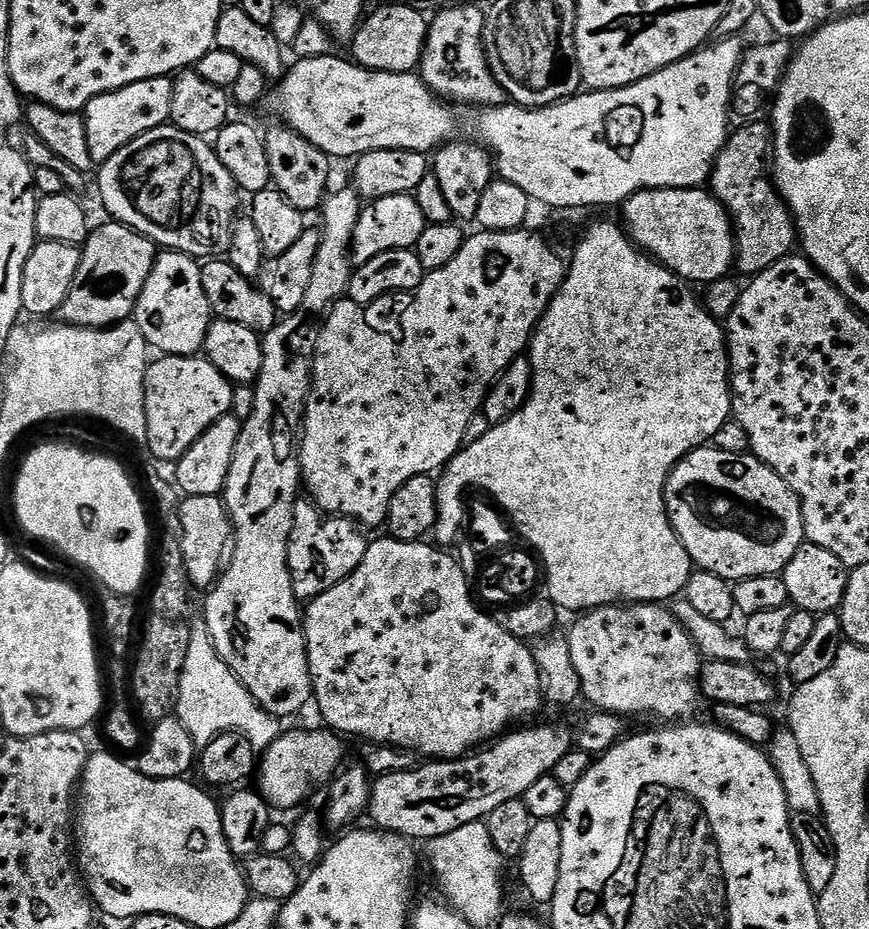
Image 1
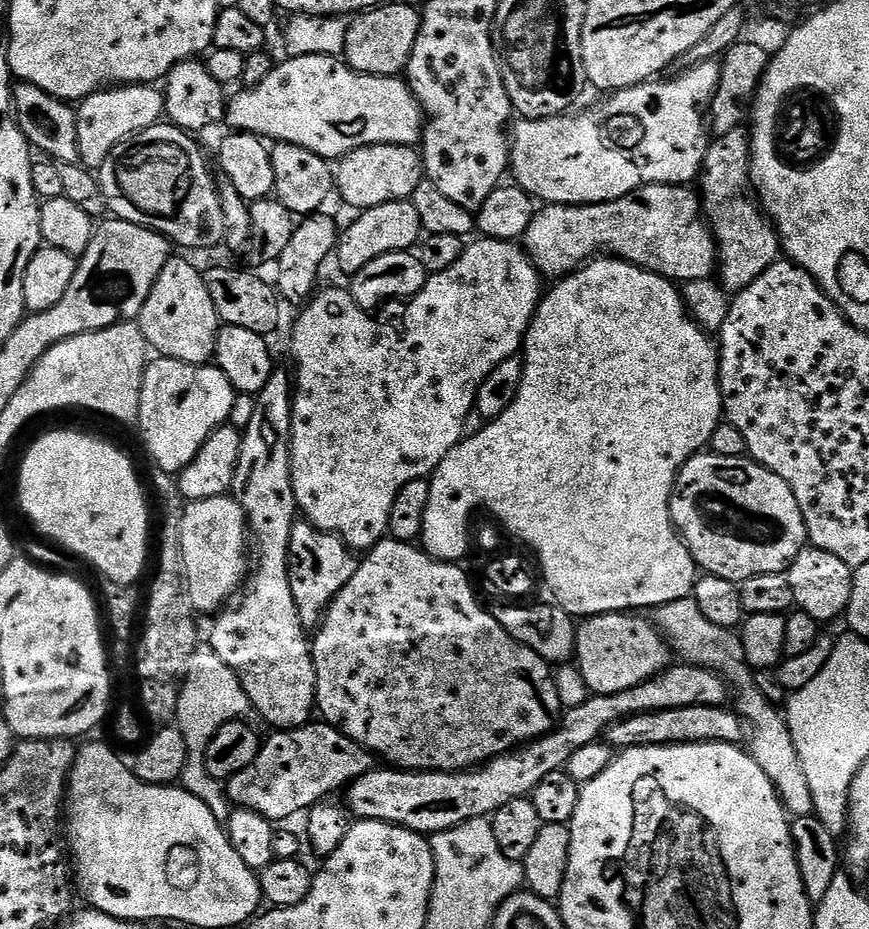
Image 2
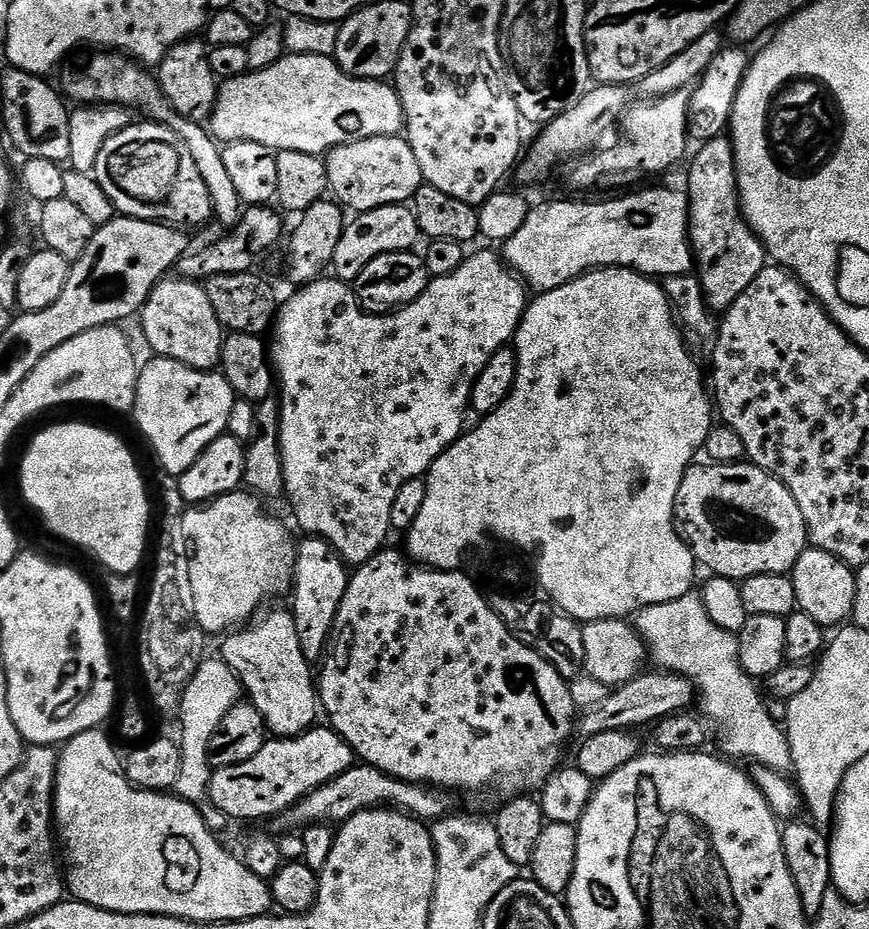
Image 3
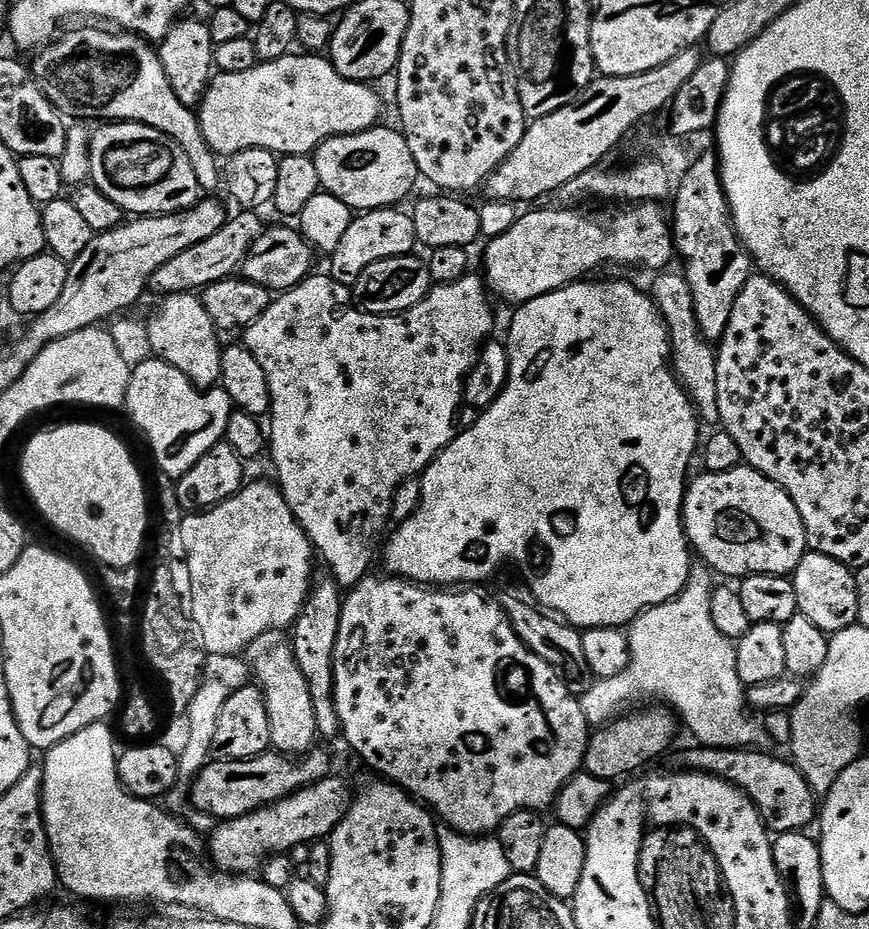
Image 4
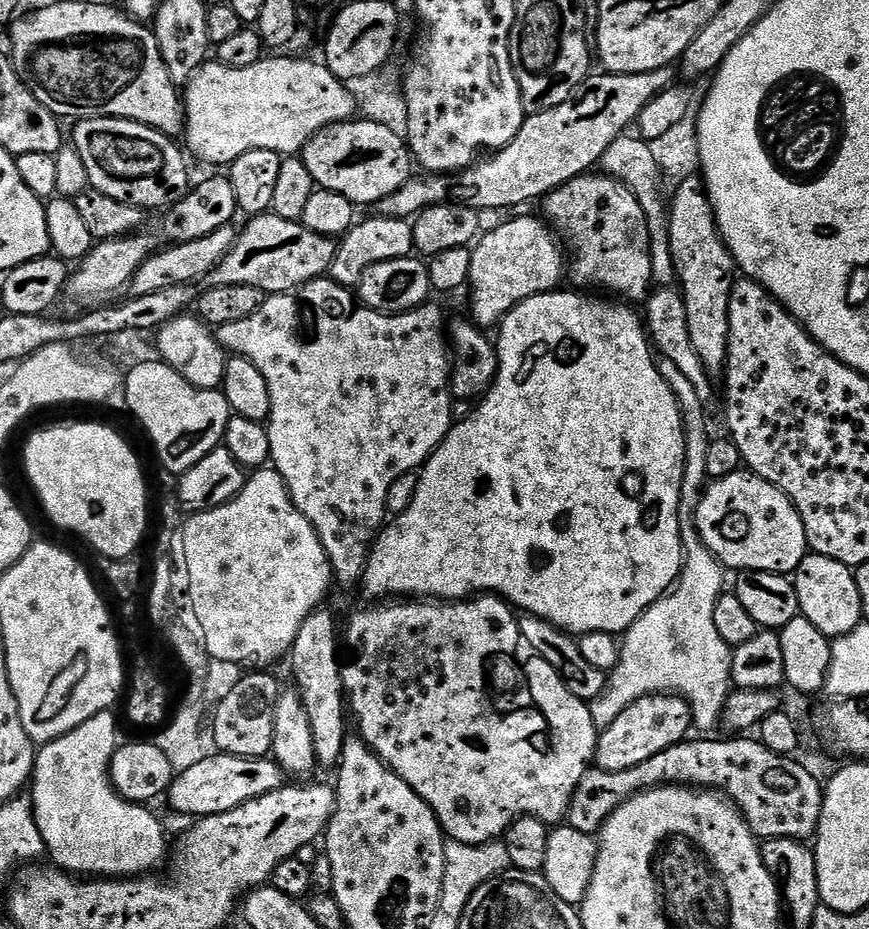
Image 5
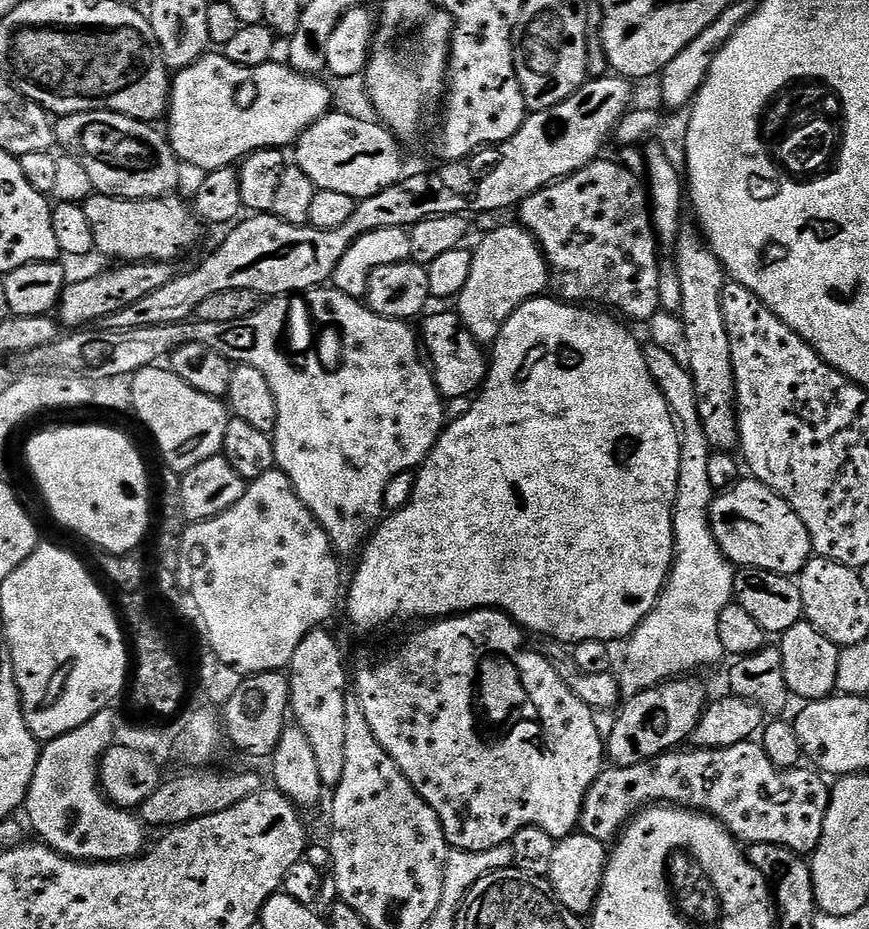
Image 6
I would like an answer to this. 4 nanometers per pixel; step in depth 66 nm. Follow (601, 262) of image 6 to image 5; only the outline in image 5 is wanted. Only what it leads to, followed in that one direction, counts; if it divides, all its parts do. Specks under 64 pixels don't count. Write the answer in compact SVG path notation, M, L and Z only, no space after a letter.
M585 174L575 176L560 188L543 197L543 219L558 233L559 239L566 245L567 251L576 261L570 264L570 280L577 289L596 290L592 288L605 288L613 297L624 302L647 301L653 291L651 270L651 240L648 237L647 215L643 212L639 200L631 189L622 181L615 180L605 174Z

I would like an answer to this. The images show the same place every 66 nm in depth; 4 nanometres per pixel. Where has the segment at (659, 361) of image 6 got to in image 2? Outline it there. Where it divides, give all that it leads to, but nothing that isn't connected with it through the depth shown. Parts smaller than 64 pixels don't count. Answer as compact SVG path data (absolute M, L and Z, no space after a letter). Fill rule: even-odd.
M691 598L663 604L655 609L654 623L660 629L665 641L680 655L681 661L694 664L698 668L709 668L718 672L729 685L740 687L740 697L734 703L735 711L747 721L750 729L750 751L758 766L765 770L774 782L785 811L791 817L808 816L813 813L813 799L802 762L798 762L798 752L790 734L785 713L777 705L768 701L767 695L752 681L753 673L748 667L746 650L742 650L739 635L731 628L714 626L698 610L698 602ZM676 647L676 648L675 648ZM752 675L752 676L751 676ZM752 744L752 745L751 745Z

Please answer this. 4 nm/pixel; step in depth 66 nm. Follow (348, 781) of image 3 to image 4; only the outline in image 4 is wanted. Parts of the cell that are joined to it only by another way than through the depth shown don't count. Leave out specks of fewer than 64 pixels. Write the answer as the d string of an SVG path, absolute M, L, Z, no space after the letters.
M337 774L329 775L327 780L320 780L317 784L305 784L291 796L282 798L273 804L267 804L264 808L254 810L245 816L239 816L233 820L225 820L217 823L212 837L207 837L206 852L211 863L221 872L229 874L252 874L263 865L264 861L273 854L288 854L294 846L323 841L331 837L333 830L340 825L342 818L354 803L353 789L348 789L348 784Z

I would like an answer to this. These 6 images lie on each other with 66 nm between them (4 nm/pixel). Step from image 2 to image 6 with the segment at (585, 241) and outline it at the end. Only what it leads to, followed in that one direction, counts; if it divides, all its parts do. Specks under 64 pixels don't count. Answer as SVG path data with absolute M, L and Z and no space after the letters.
M515 223L497 226L480 236L480 245L472 252L470 278L454 301L454 311L476 343L496 343L502 326L526 302L543 297L550 288L548 263L544 252L527 230Z

